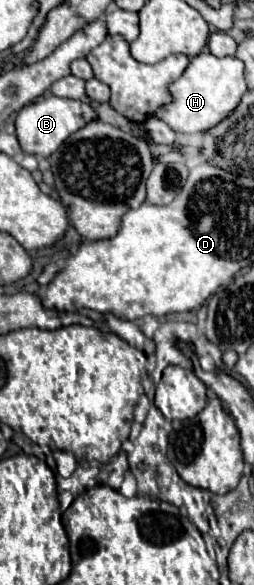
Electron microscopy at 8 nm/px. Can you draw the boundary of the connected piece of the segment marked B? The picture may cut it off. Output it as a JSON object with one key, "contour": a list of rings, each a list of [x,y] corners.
{"contour":[[[54,94],[40,98],[28,106],[24,106],[16,116],[16,136],[26,154],[34,156],[50,156],[58,146],[76,130],[86,126],[88,122],[96,120],[96,112],[90,104],[82,100],[70,100],[70,98],[58,98]]]}

